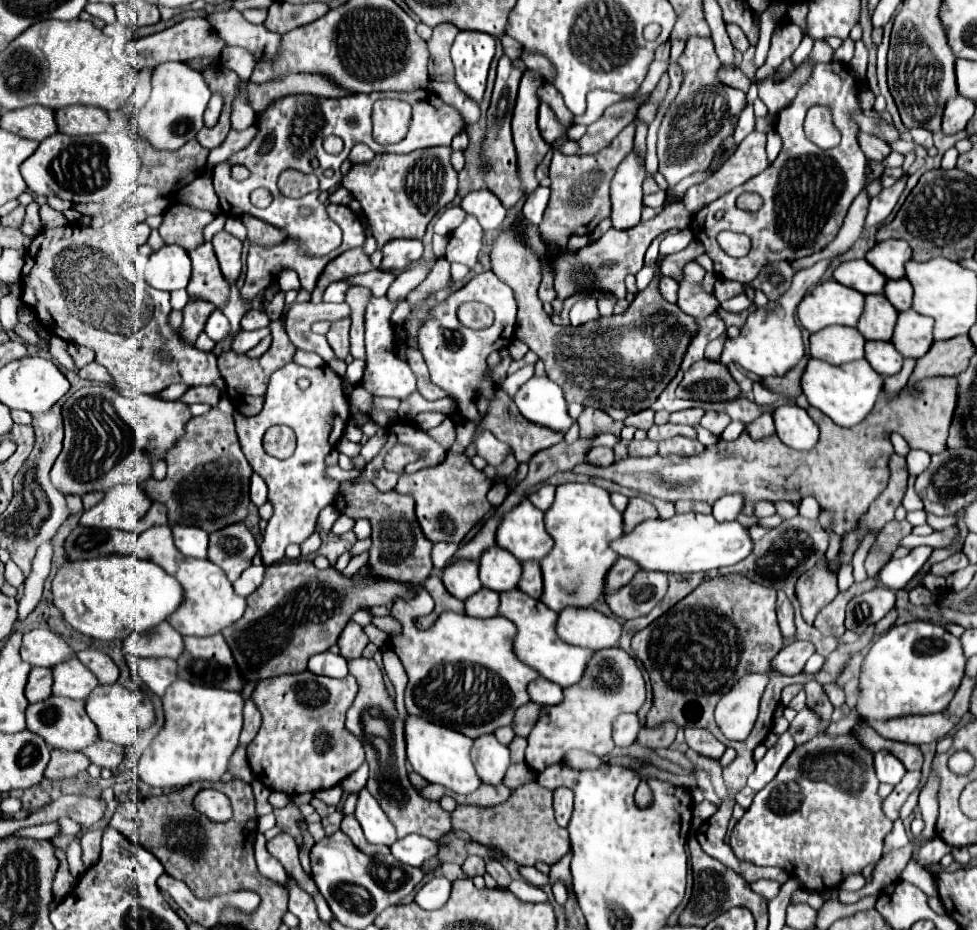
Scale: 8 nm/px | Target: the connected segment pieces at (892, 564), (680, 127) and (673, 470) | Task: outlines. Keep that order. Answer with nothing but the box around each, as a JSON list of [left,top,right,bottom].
[[879,546,931,590],[657,36,745,188],[573,378,957,536]]

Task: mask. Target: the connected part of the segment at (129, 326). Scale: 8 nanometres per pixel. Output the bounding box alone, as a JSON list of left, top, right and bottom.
[21,224,219,394]

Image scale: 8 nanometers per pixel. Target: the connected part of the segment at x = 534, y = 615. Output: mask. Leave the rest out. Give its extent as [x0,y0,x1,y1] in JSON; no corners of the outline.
[499,588,595,688]

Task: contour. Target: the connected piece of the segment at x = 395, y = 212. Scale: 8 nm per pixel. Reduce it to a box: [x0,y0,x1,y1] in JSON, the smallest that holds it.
[343,148,457,248]

